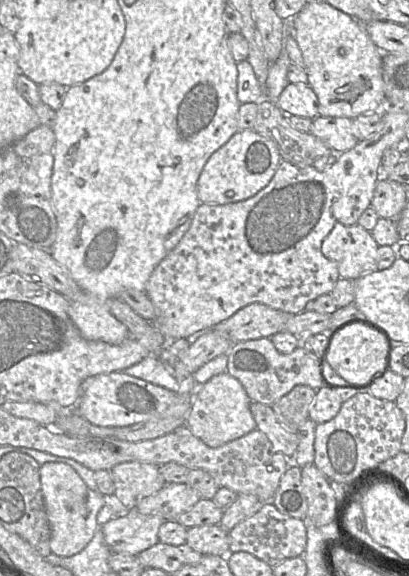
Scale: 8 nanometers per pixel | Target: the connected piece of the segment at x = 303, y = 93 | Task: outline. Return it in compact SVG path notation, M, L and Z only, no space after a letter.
M288 83L279 96L277 105L288 116L309 119L319 116L318 98L308 84Z

